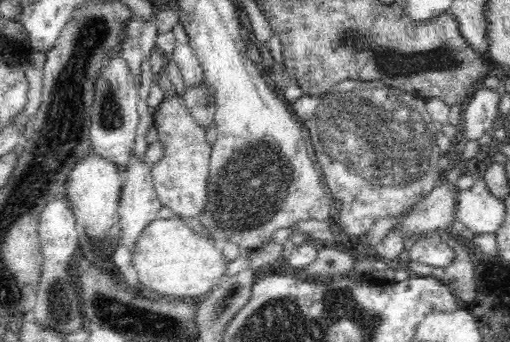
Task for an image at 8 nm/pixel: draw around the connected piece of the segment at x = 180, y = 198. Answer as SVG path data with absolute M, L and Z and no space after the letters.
M178 94L164 97L155 109L155 124L160 143L164 145L164 157L151 167L151 181L155 194L162 206L174 210L176 217L198 219L204 212L209 200L209 161L210 144L206 140L204 127L198 125L190 115L184 99Z

